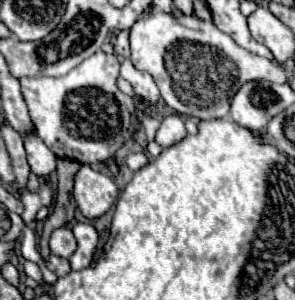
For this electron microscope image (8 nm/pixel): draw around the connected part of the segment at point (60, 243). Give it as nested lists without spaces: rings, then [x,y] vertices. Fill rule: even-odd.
[[[63,226],[63,228],[55,230],[51,234],[49,248],[51,248],[51,254],[61,256],[61,258],[69,258],[77,250],[77,242],[75,242],[75,236],[73,236],[71,228],[69,226]]]

